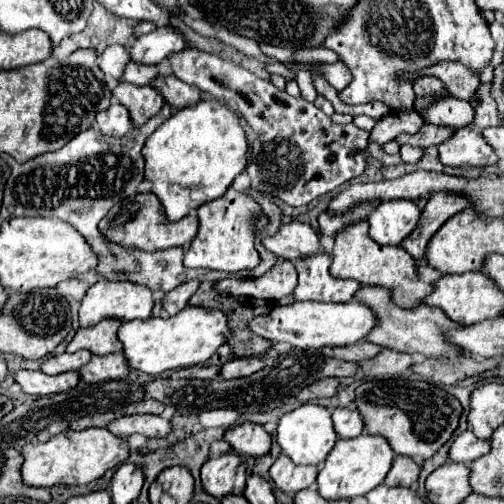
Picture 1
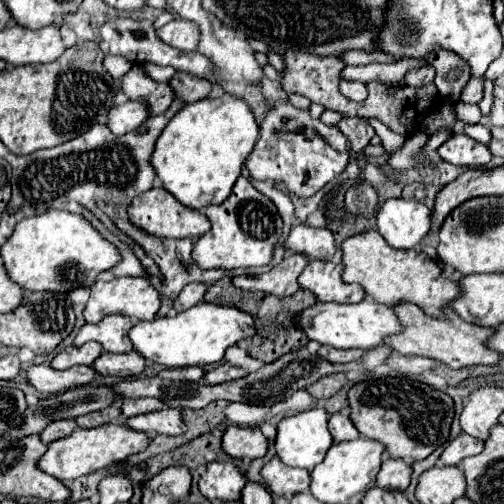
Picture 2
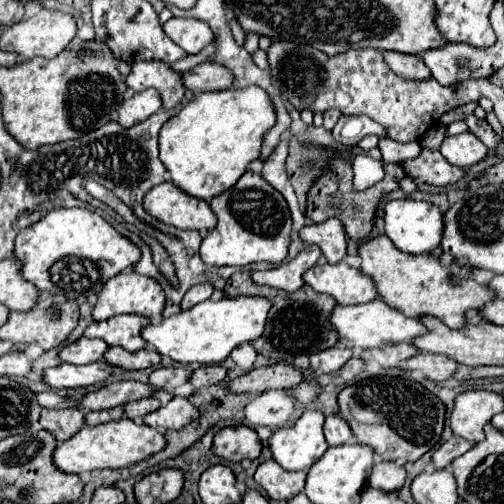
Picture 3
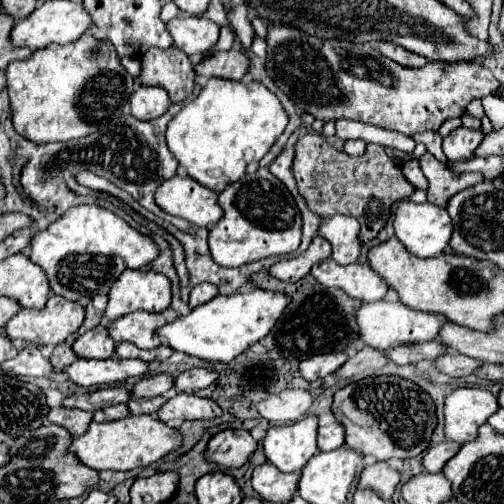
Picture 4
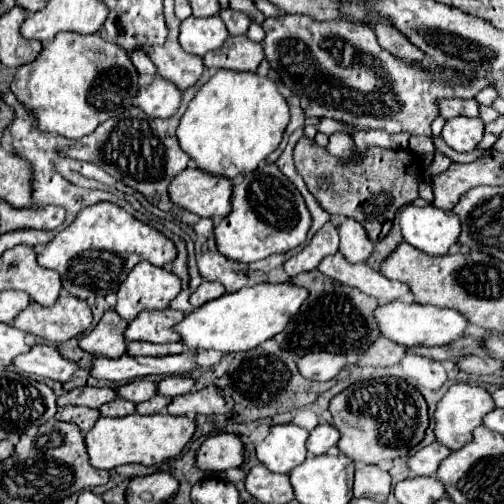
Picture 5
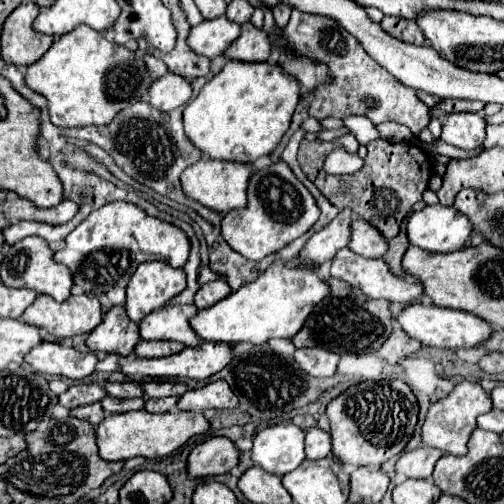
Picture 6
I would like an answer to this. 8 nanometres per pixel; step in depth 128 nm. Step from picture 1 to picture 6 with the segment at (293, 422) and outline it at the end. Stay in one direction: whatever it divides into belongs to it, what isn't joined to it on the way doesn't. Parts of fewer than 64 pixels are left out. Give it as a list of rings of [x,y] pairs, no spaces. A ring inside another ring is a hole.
[[[294,424],[264,428],[254,438],[252,460],[270,474],[284,476],[298,468],[304,458],[304,430]]]

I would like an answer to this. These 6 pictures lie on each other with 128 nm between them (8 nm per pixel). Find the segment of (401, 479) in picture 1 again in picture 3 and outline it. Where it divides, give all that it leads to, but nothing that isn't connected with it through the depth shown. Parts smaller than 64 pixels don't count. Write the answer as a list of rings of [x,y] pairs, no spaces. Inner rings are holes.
[[[378,462],[374,464],[370,476],[370,488],[394,492],[404,486],[404,480],[406,480],[406,470],[402,466],[398,466],[396,462]]]

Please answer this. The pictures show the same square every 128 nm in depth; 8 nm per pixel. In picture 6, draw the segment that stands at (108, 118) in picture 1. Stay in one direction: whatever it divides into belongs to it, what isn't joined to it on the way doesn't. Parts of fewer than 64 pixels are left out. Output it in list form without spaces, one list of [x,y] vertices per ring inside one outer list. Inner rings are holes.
[[[164,74],[162,78],[154,80],[152,88],[148,90],[152,108],[158,108],[160,112],[170,112],[182,104],[186,104],[192,96],[192,86],[188,80],[176,74]]]

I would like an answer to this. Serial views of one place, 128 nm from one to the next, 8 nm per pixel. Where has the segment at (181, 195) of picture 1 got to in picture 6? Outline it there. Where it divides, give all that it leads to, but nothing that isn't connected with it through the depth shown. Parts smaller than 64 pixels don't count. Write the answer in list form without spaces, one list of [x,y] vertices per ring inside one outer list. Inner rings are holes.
[[[228,60],[224,68],[204,84],[200,94],[188,102],[184,108],[184,132],[192,144],[208,154],[212,160],[228,160],[228,162],[240,162],[250,164],[260,156],[268,156],[276,150],[278,142],[286,134],[294,108],[300,100],[300,84],[294,78],[288,78],[278,66],[272,66],[268,62],[236,62]]]

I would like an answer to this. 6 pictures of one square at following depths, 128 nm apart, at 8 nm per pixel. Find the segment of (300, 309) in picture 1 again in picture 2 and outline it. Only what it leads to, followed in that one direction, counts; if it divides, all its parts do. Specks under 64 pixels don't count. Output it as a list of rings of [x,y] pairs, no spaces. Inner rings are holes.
[[[364,298],[358,304],[316,302],[308,306],[304,312],[300,312],[300,320],[296,322],[296,326],[306,334],[308,340],[316,340],[320,344],[328,344],[334,348],[362,348],[362,350],[370,350],[382,344],[386,336],[398,334],[402,330],[394,310],[370,298]]]

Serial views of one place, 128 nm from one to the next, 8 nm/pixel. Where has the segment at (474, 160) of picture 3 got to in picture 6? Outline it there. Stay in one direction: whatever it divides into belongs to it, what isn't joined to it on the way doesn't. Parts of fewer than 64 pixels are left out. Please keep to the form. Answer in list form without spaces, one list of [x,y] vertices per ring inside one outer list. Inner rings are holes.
[[[452,112],[444,120],[440,140],[464,150],[474,150],[484,142],[484,136],[486,136],[484,128],[486,128],[486,122],[478,114]]]

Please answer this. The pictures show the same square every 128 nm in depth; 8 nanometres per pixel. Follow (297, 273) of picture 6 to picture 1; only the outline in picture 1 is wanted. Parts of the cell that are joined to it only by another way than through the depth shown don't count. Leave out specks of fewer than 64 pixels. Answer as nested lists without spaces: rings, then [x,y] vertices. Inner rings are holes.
[[[188,306],[176,316],[130,320],[122,322],[118,328],[118,340],[122,342],[122,352],[132,370],[146,374],[162,374],[166,370],[188,368],[194,364],[206,364],[208,358],[222,346],[230,336],[226,316],[218,310]]]

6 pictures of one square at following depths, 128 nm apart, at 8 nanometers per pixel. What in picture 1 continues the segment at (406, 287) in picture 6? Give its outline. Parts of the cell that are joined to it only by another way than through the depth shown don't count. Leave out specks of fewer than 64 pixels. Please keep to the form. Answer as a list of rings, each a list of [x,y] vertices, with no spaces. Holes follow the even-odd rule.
[[[328,254],[304,256],[294,266],[298,272],[298,286],[292,292],[294,300],[316,300],[316,302],[350,302],[360,284],[356,280],[332,278],[328,268],[332,258]]]

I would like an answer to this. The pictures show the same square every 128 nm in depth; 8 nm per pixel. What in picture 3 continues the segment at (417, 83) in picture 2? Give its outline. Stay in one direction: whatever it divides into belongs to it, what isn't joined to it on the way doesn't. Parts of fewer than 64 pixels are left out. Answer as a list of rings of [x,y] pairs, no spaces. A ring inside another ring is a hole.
[[[384,52],[384,60],[392,72],[406,80],[428,80],[430,72],[426,64],[412,54],[400,54],[400,52]]]

